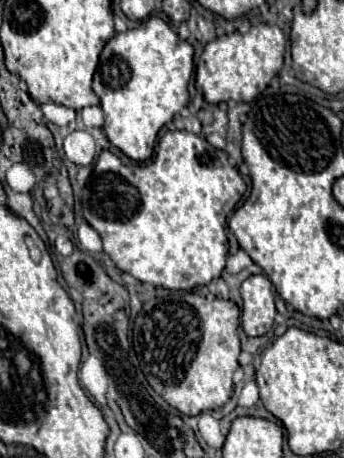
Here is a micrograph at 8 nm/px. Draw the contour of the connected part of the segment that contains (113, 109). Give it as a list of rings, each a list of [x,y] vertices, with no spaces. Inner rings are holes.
[[[157,16],[143,20],[133,30],[115,34],[105,44],[93,76],[93,90],[101,98],[101,108],[105,112],[105,136],[131,160],[149,160],[159,130],[187,106],[187,84],[194,70],[193,56],[193,46],[179,40],[177,32]]]

